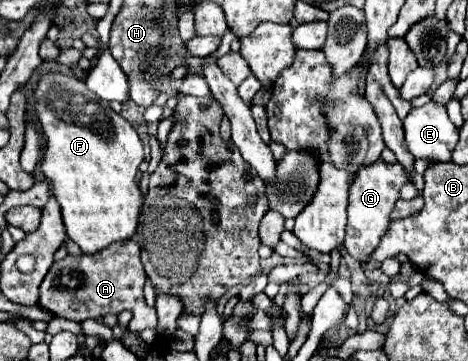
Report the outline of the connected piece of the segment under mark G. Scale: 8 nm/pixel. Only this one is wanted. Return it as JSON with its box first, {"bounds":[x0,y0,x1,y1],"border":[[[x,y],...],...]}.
{"bounds":[344,158,408,264],"border":[[[378,158],[368,166],[360,166],[360,174],[356,174],[356,178],[352,180],[348,196],[348,224],[346,224],[344,248],[360,264],[368,262],[372,250],[376,250],[382,236],[386,234],[394,202],[400,198],[398,192],[406,182],[408,182],[408,172],[404,170],[404,166],[398,162],[388,164],[382,158]]]}

